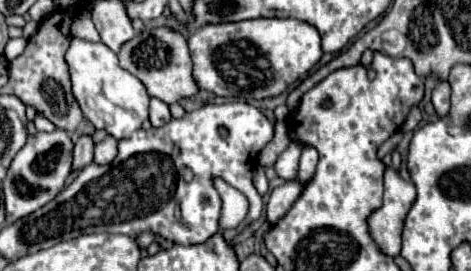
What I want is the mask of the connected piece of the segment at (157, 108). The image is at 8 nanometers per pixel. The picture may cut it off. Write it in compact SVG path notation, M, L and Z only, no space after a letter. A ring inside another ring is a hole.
M152 98L150 100L150 122L152 122L152 126L162 126L162 124L166 124L166 120L170 120L168 104L164 104L158 98Z

